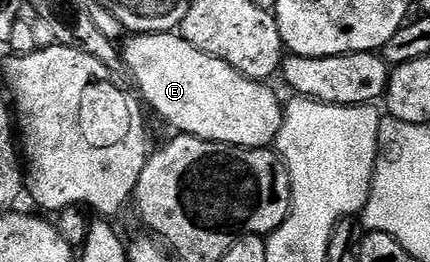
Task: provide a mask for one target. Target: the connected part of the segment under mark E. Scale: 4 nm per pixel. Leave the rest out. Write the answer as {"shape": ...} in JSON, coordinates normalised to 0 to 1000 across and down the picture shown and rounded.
{"shape":[[[351,122],[298,145],[286,168],[298,286],[309,286],[335,393],[412,489],[402,496],[549,565],[621,565],[642,538],[663,416],[623,317],[579,305],[528,237],[453,191],[419,130]]]}

